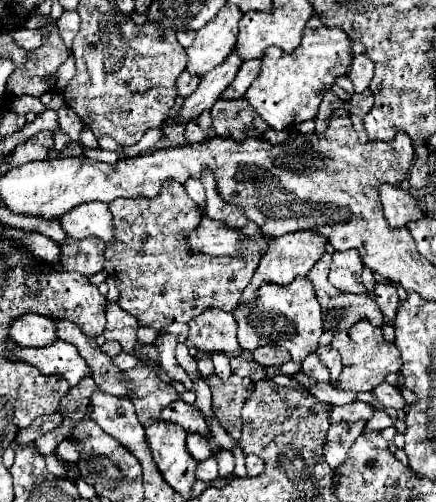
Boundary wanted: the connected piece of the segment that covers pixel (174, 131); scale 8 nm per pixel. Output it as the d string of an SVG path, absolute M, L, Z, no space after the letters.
M176 96L176 106L174 106L174 108L170 110L170 114L166 116L166 122L162 124L162 132L164 132L164 136L166 136L172 144L176 144L176 146L184 146L184 144L190 144L190 142L186 142L186 138L184 138L184 126L170 124L170 118L172 118L174 112L178 112L178 106L182 106L182 98Z

